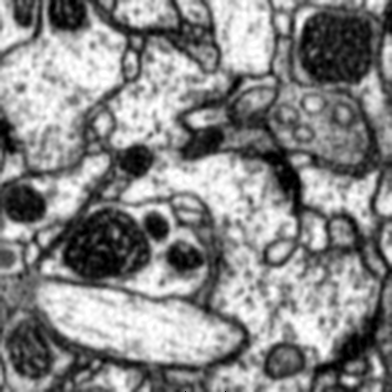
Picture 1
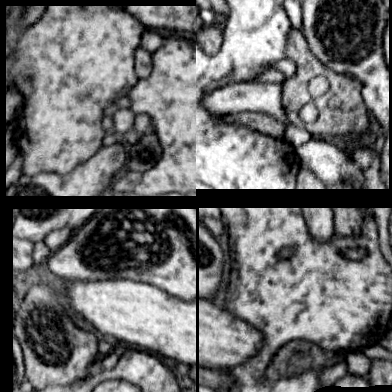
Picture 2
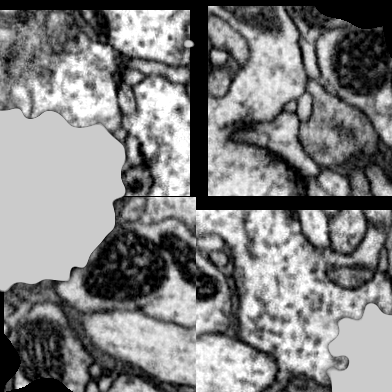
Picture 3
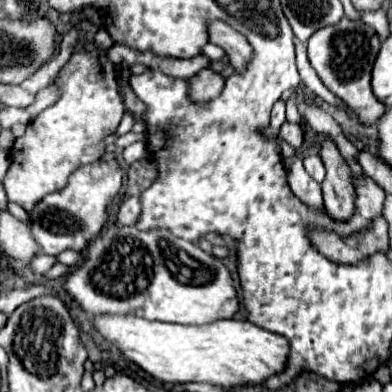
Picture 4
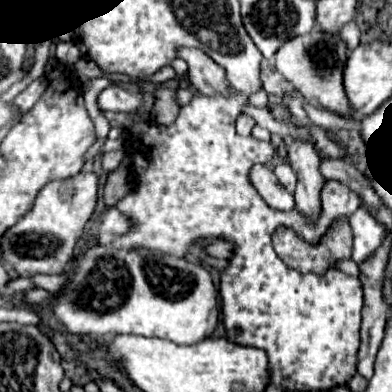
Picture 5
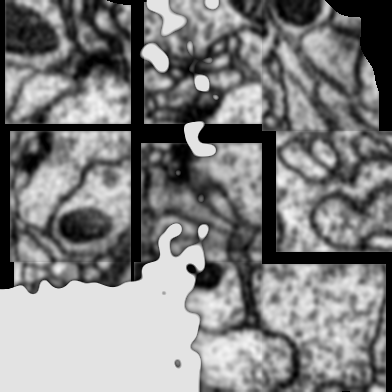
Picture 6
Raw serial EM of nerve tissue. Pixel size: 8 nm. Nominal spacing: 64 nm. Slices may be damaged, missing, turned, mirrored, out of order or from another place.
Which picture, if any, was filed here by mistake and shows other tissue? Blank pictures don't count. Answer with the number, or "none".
none

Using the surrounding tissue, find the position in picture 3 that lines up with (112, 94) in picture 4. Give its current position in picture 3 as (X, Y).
(110, 101)

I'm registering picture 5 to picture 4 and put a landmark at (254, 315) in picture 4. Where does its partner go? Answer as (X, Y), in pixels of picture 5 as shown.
(228, 332)

